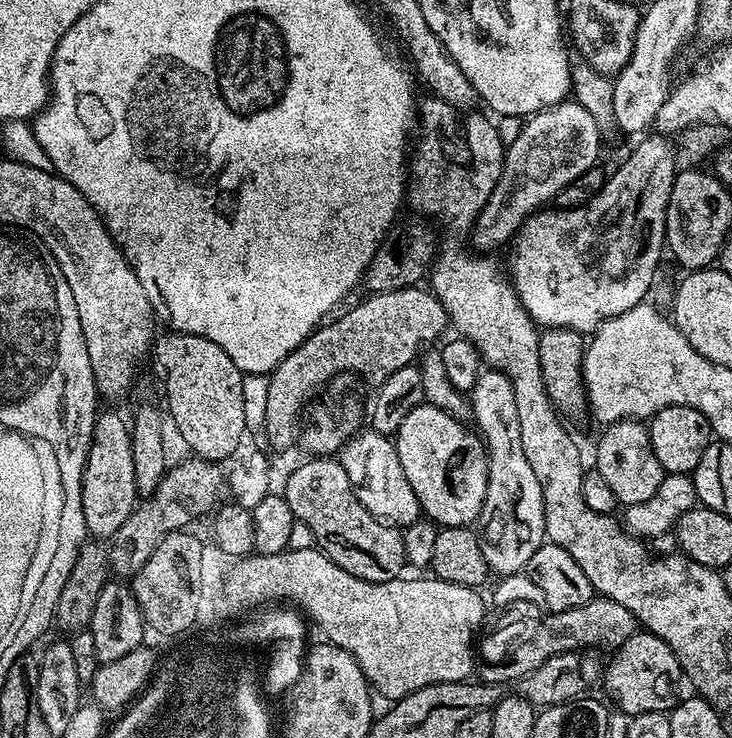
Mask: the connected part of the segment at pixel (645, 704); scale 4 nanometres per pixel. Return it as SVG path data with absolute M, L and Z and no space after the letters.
M637 630L621 648L615 649L612 661L606 664L602 673L602 685L617 700L619 711L627 712L629 717L638 714L646 714L647 712L667 713L676 707L678 703L678 695L676 696L676 687L679 686L680 680L682 684L682 673L680 663L674 654L674 650L670 650L668 643L662 638L658 638L654 633L647 630Z

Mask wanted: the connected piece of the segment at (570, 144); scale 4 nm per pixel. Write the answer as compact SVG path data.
M569 98L561 104L543 108L521 124L524 125L520 133L507 145L502 178L498 178L498 186L494 186L486 206L482 206L478 214L476 225L472 227L470 244L480 254L491 253L499 244L507 245L533 212L539 212L549 202L555 201L558 193L570 186L574 178L597 167L599 161L596 159L600 156L600 127L594 122L594 114L575 99Z

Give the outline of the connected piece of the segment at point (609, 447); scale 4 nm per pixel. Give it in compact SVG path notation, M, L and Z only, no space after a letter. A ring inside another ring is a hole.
M629 418L607 425L601 432L604 433L596 444L594 471L606 478L610 490L614 490L614 498L621 505L646 502L646 498L651 498L654 490L662 486L662 478L666 475L662 462L658 462L658 454L654 454L648 424Z

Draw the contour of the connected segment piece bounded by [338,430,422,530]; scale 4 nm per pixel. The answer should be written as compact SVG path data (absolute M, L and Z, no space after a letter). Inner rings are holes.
M357 431L339 449L338 459L346 470L346 478L350 478L350 486L358 502L362 502L362 506L366 506L370 514L374 514L385 524L395 524L401 530L421 519L420 503L418 498L414 498L414 489L410 487L410 482L406 482L402 462L398 462L398 450L385 433Z

